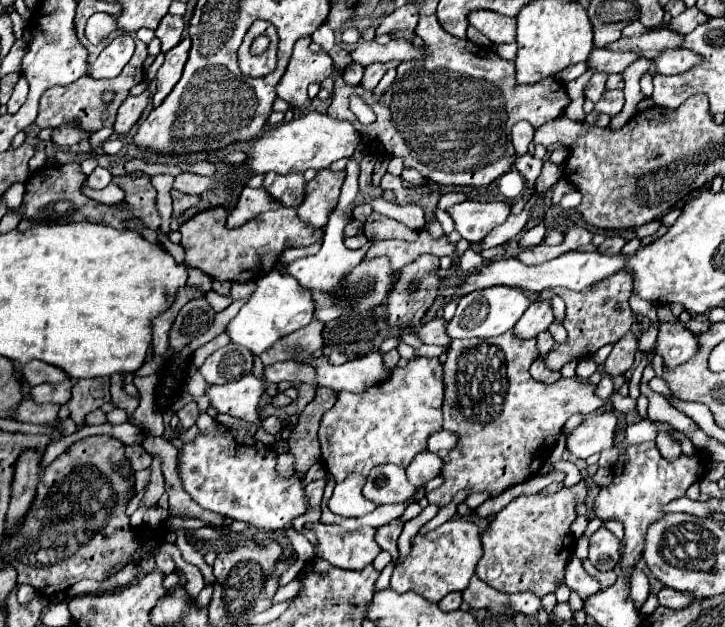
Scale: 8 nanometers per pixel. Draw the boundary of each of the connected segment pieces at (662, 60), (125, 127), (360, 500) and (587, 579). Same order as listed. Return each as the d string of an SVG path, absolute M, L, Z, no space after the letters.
M674 49L674 51L664 51L660 53L656 61L656 69L658 73L662 75L678 75L678 73L684 73L696 65L700 65L704 59L690 51L690 49Z
M149 83L144 93L136 95L136 97L128 97L120 109L118 109L118 115L116 115L116 123L114 123L114 133L116 135L122 135L122 133L128 133L132 129L132 125L138 121L138 117L142 115L144 107L148 105L150 97Z
M352 475L352 477L346 477L342 483L338 483L328 501L330 511L340 517L362 517L362 515L372 513L376 505L364 499L362 495L364 481L366 481L364 477Z
M572 553L570 561L566 563L566 575L564 575L564 583L574 589L580 597L588 597L592 593L596 593L600 589L600 581L592 575L588 575L584 569L582 569L582 563L580 559Z

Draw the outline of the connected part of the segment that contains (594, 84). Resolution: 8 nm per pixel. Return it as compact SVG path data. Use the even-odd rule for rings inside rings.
M604 71L594 73L586 85L586 99L598 103L602 99L602 95L606 93L606 81L608 81L608 73L604 73Z

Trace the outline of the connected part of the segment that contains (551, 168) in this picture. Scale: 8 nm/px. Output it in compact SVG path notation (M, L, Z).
M546 160L543 164L540 177L538 177L536 183L534 183L534 191L536 191L538 195L542 195L542 193L544 193L548 187L552 187L556 181L558 181L558 168L550 160Z

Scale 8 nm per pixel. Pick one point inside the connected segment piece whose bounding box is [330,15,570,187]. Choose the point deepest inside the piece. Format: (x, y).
(449, 116)

